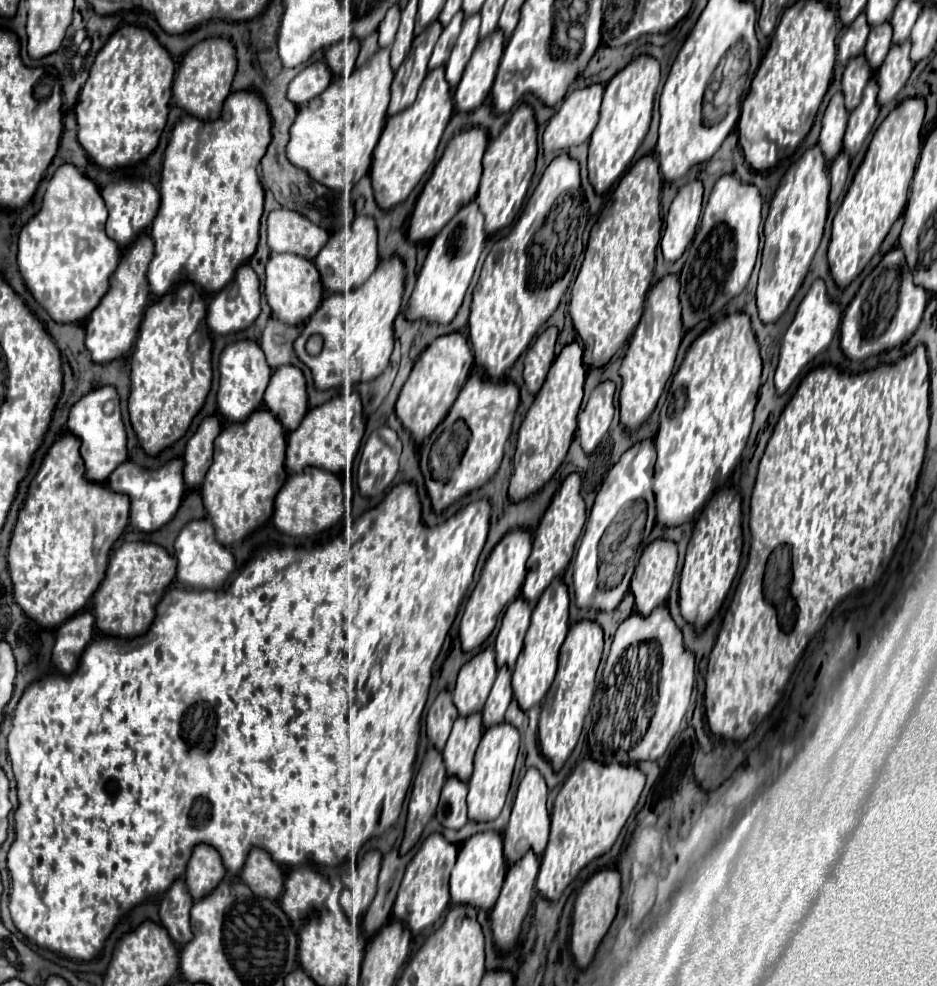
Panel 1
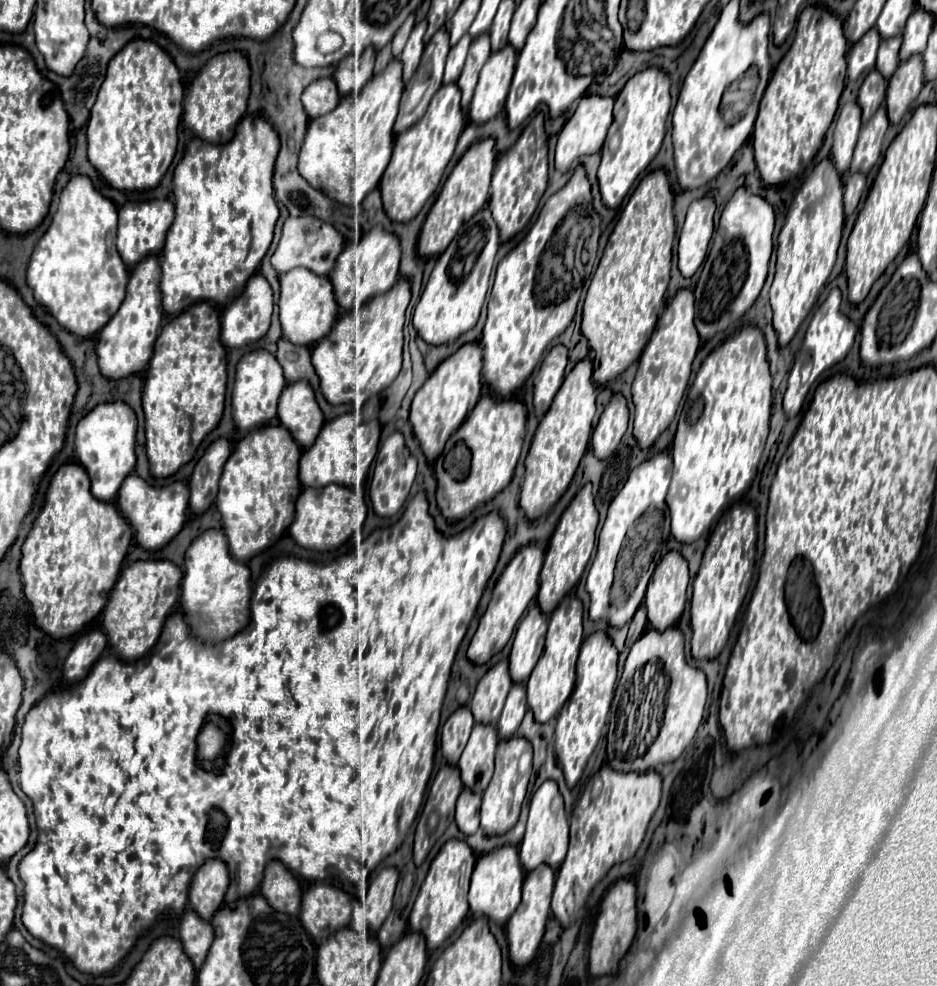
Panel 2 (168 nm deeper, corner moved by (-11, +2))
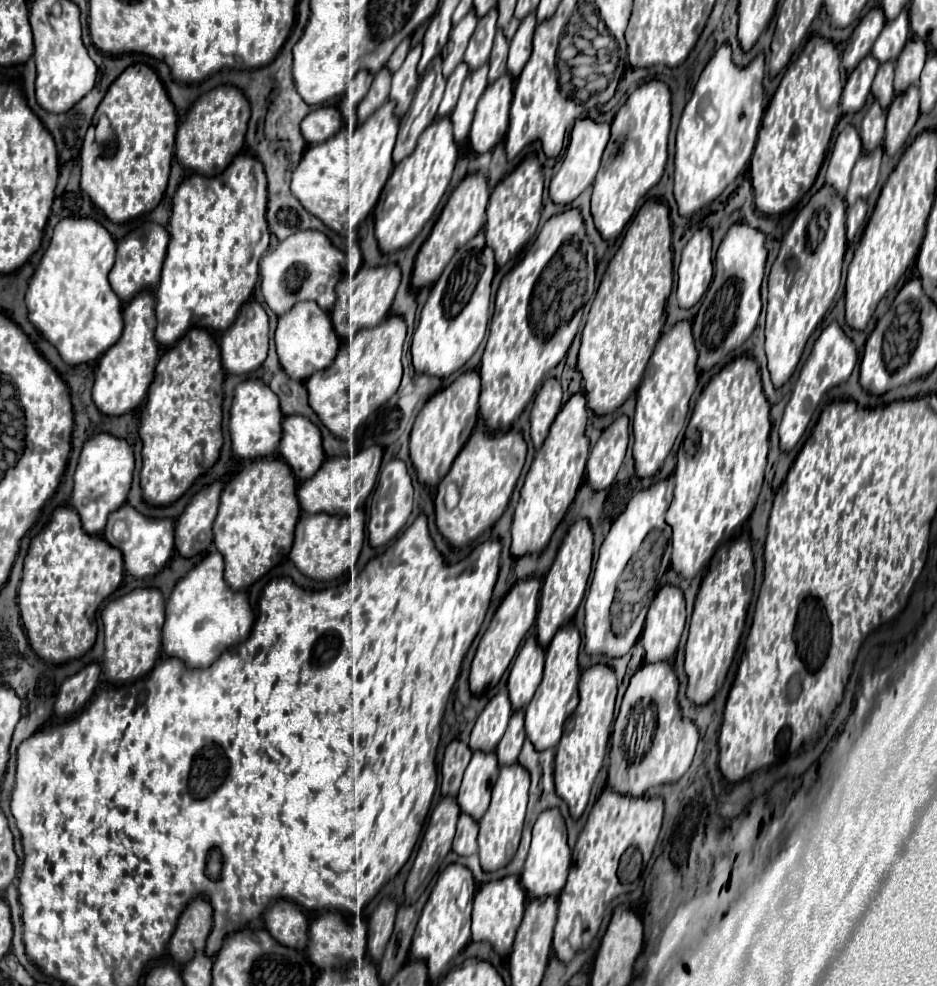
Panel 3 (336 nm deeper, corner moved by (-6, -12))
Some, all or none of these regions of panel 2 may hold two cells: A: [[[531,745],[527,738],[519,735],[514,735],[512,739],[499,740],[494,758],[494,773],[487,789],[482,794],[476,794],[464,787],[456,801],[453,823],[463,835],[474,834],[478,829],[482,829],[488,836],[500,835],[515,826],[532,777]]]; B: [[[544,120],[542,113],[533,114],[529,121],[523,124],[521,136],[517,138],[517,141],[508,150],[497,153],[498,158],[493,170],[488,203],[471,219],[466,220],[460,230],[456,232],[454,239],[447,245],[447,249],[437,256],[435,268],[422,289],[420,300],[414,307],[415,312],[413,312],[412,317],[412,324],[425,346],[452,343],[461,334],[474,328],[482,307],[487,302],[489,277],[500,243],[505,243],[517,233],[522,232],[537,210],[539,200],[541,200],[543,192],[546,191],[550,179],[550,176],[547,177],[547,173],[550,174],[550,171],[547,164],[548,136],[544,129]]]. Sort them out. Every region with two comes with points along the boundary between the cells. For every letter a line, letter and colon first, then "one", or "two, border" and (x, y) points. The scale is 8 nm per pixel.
A: two, border (482, 794), (479, 808), (480, 828)
B: two, border (487, 204), (492, 220), (497, 228), (500, 242)

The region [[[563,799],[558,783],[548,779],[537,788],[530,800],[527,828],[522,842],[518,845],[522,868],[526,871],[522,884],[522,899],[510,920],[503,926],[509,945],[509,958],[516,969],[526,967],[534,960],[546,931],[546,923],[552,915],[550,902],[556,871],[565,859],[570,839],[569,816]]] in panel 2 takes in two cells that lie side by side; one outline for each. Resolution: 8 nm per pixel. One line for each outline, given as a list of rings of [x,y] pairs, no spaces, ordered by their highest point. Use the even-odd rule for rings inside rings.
[[[548,779],[532,795],[527,818],[527,828],[522,842],[518,845],[519,858],[524,871],[534,870],[541,864],[547,864],[558,870],[567,854],[570,839],[570,823],[564,807],[560,787],[555,780]]]
[[[541,864],[526,872],[522,884],[521,903],[515,912],[510,916],[510,920],[504,925],[506,937],[509,945],[509,958],[516,969],[526,967],[531,960],[534,960],[535,953],[538,952],[543,935],[546,931],[546,923],[552,915],[550,902],[554,890],[556,871],[547,864]]]

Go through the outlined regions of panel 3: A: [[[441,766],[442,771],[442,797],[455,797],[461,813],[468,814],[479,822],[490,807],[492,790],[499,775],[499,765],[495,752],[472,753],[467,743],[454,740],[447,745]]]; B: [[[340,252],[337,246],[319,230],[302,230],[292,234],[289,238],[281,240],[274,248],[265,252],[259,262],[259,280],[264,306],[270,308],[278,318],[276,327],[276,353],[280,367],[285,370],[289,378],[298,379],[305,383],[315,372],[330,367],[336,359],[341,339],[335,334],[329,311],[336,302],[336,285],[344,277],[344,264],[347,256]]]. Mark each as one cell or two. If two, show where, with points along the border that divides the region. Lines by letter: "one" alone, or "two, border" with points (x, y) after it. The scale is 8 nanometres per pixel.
A: two, border (472, 753), (462, 775), (456, 797)
B: two, border (328, 312), (314, 301), (309, 300), (299, 301), (279, 316)

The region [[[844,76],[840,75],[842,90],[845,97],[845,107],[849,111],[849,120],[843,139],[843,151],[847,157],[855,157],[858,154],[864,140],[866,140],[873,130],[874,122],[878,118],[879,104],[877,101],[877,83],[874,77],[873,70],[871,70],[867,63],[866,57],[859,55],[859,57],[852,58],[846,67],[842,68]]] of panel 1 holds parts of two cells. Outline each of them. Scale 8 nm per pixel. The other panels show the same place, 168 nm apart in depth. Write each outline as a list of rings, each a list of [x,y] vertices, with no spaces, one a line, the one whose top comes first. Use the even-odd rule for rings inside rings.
[[[863,55],[852,58],[841,72],[844,72],[844,76],[840,75],[839,78],[842,83],[841,92],[845,97],[845,107],[849,112],[853,112],[860,105],[864,89],[868,81],[874,77],[874,73]]]
[[[872,77],[864,89],[860,105],[853,112],[849,112],[849,120],[843,139],[843,151],[847,157],[852,158],[858,154],[864,140],[873,130],[872,126],[879,115],[877,91],[876,78]]]

